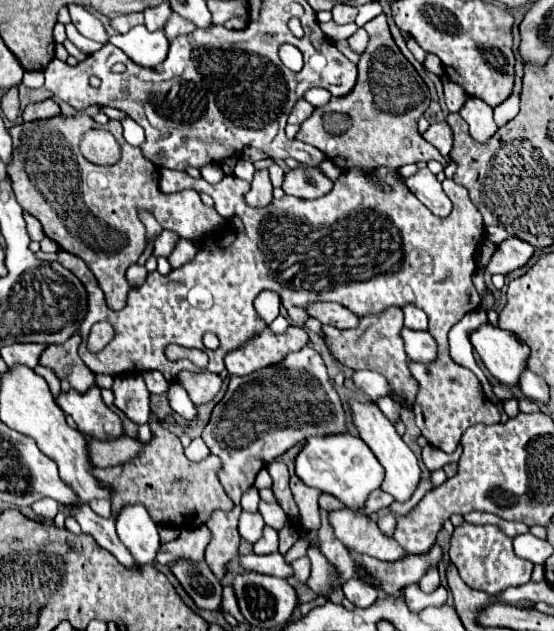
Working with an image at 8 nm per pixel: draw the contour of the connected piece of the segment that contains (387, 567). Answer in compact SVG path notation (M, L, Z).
M436 543L430 547L428 553L424 555L404 555L404 559L398 561L380 561L380 559L372 559L368 555L358 555L354 551L350 551L356 565L364 565L368 575L370 575L370 583L382 587L386 593L394 595L400 587L418 583L418 579L430 569L436 567L442 561L442 547L438 547Z

